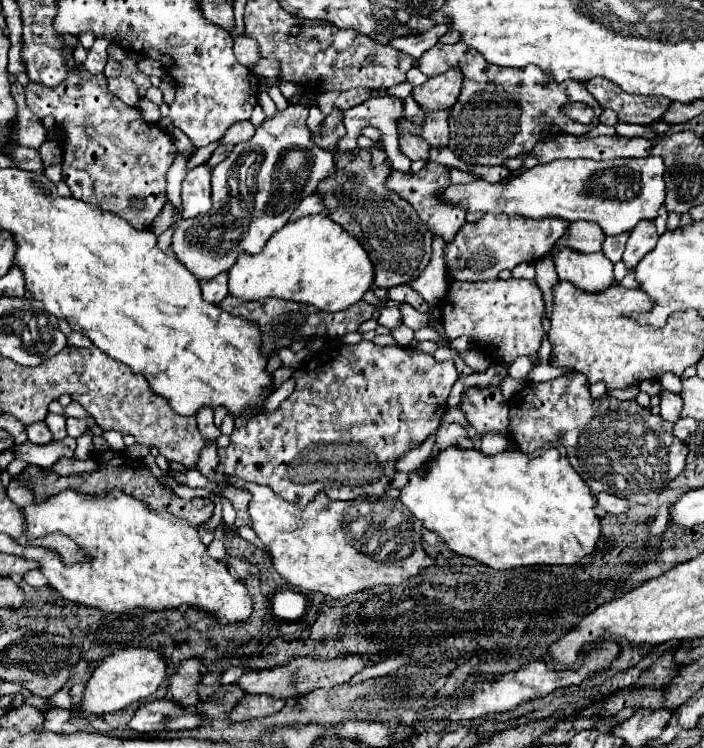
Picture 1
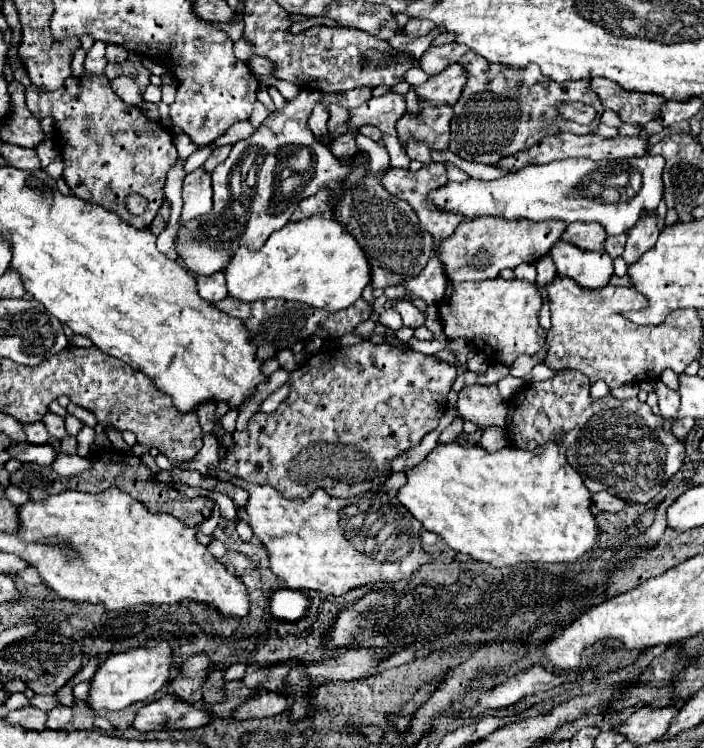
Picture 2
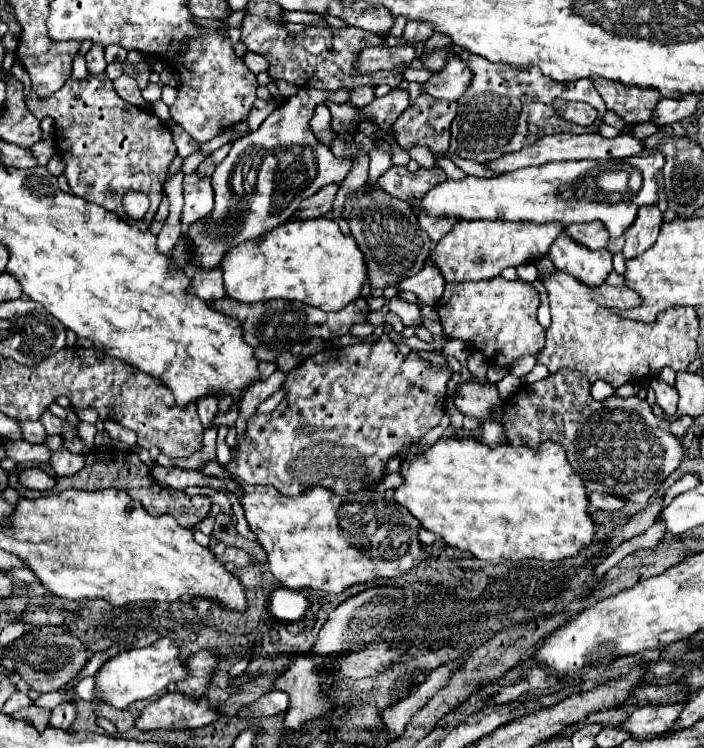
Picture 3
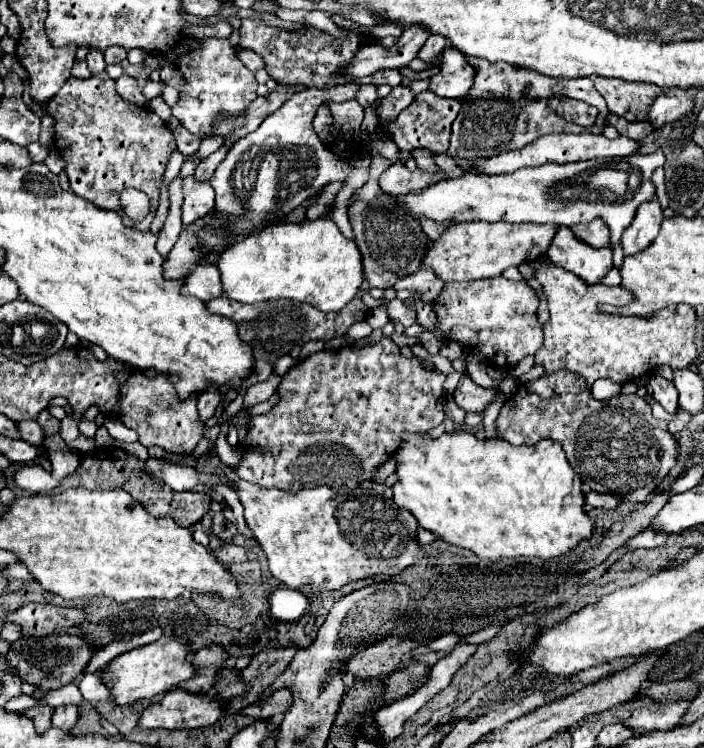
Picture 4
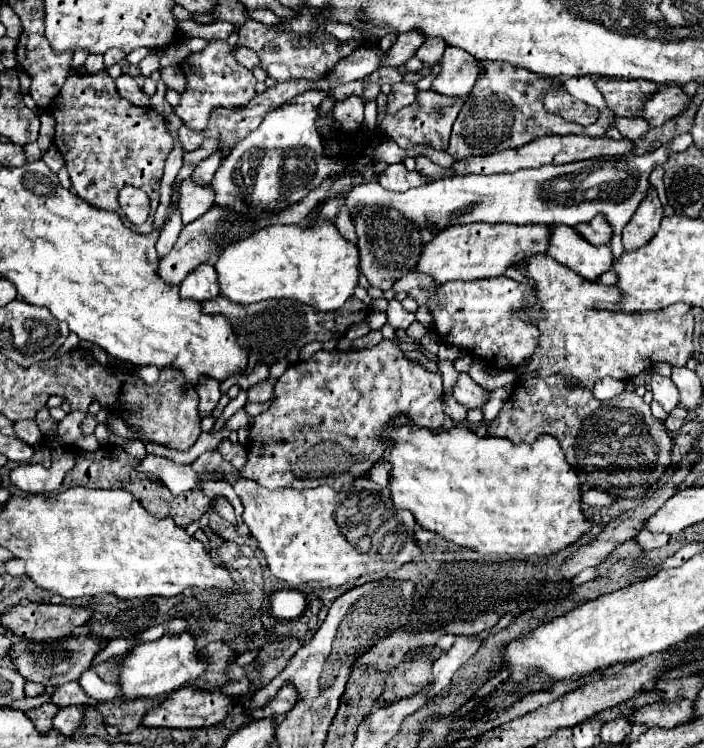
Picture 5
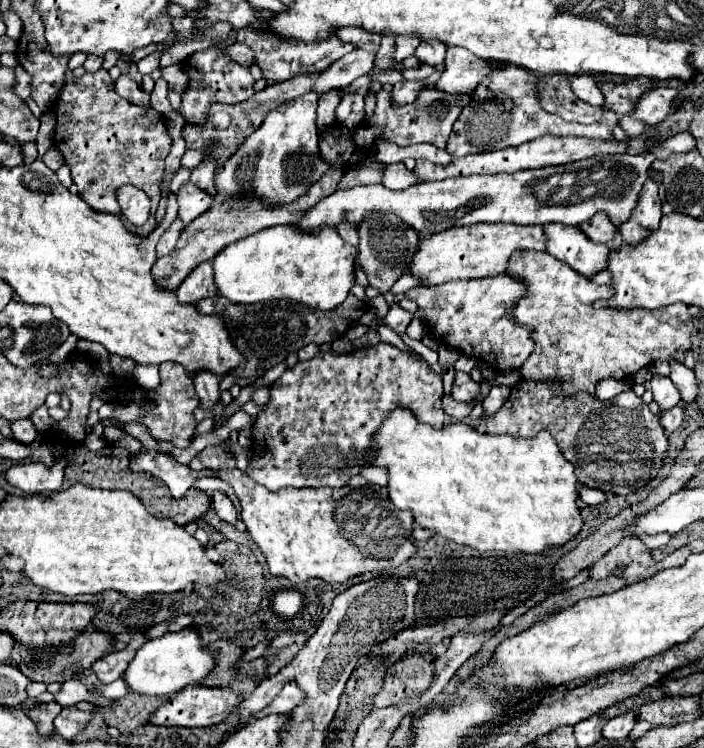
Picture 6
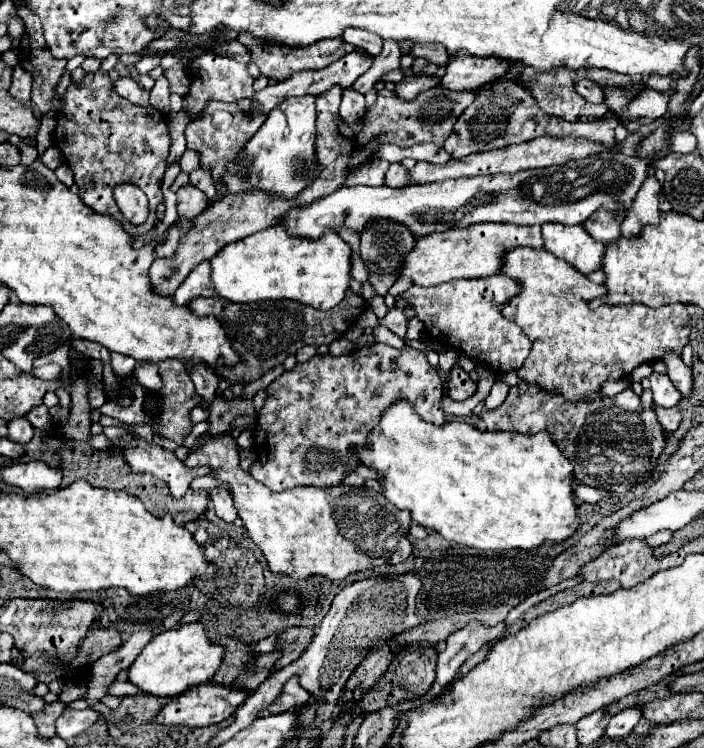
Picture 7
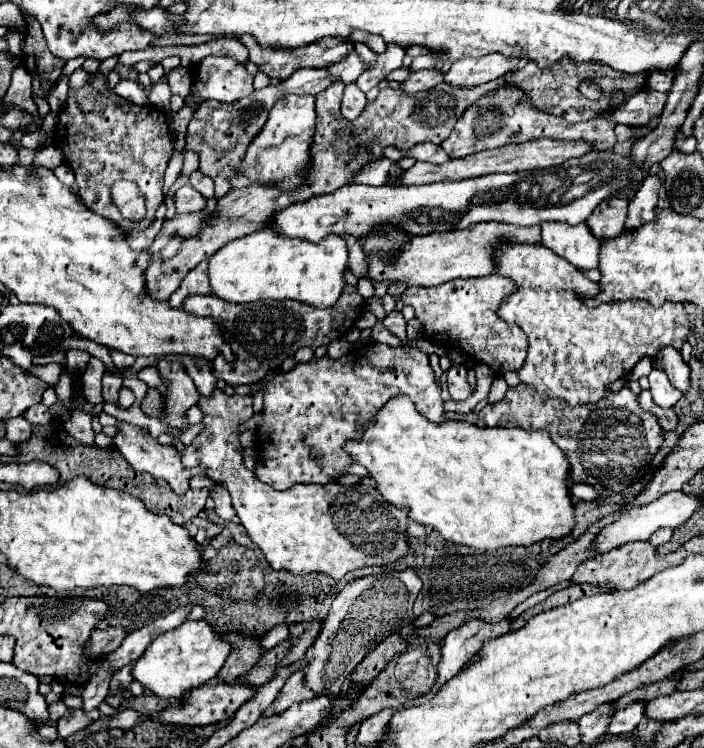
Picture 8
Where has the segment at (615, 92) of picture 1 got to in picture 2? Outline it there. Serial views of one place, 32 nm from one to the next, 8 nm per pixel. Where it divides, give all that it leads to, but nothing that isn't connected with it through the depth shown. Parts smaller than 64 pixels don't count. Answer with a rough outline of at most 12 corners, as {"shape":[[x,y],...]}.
{"shape":[[604,78],[590,80],[600,102],[620,120],[654,120],[664,96],[624,92]]}

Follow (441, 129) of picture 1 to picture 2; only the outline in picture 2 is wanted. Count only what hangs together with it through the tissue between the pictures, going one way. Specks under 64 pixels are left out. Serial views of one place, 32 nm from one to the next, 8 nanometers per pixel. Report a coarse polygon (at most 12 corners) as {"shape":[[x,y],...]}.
{"shape":[[452,106],[404,114],[400,142],[408,136],[424,140],[432,150],[446,150]]}

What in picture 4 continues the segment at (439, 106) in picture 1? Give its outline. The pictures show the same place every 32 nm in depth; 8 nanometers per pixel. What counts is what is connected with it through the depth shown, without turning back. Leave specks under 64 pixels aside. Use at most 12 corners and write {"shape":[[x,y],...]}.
{"shape":[[448,46],[428,90],[464,98],[474,80],[466,56]]}

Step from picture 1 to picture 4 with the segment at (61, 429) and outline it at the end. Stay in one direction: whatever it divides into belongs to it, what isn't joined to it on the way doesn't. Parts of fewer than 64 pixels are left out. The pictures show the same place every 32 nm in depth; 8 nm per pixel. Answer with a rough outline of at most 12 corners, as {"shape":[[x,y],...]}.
{"shape":[[48,410],[38,416],[48,436],[60,432],[60,420]]}

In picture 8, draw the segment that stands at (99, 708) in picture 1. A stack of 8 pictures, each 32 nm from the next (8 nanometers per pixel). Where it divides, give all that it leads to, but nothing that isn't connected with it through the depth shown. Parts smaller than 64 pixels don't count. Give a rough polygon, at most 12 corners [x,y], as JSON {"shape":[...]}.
{"shape":[[204,620],[148,644],[132,678],[160,698],[214,678],[230,644]]}

